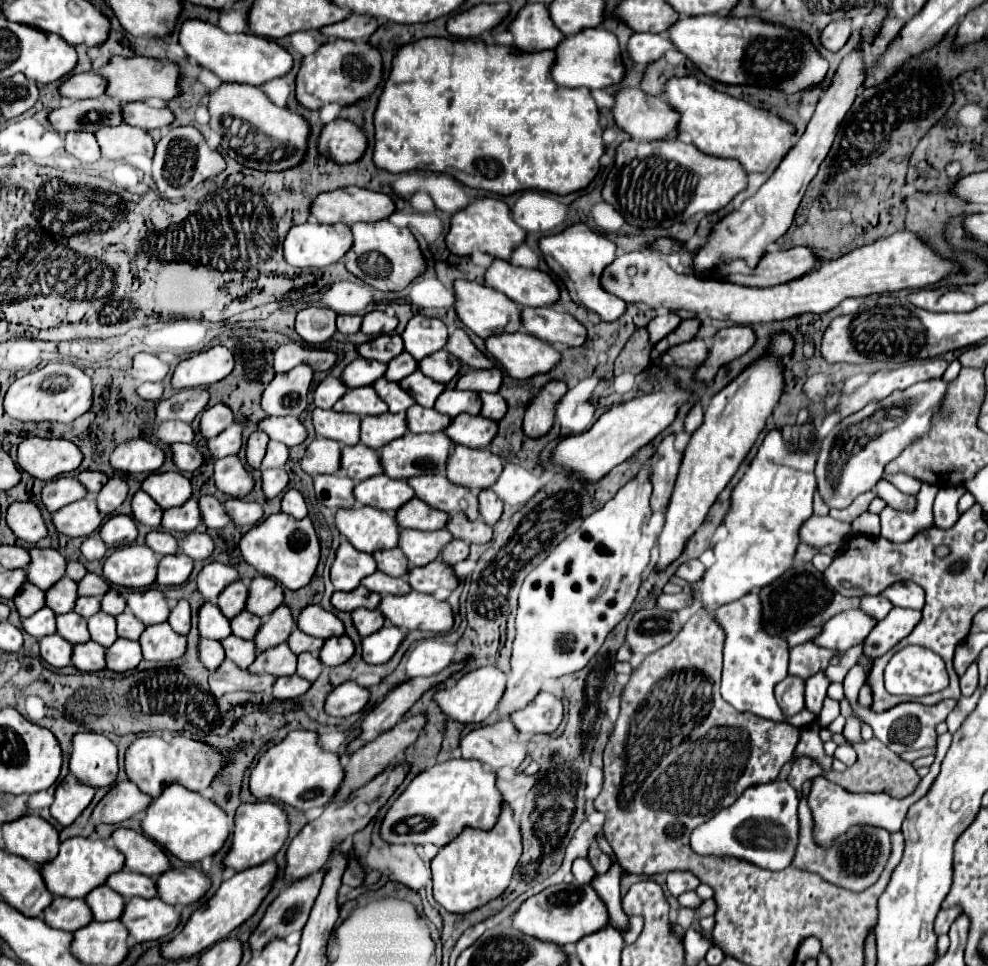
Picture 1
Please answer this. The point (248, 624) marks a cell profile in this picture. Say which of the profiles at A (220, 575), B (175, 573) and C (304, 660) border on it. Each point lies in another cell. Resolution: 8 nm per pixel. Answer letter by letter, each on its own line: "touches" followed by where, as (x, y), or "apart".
A: apart
B: apart
C: apart

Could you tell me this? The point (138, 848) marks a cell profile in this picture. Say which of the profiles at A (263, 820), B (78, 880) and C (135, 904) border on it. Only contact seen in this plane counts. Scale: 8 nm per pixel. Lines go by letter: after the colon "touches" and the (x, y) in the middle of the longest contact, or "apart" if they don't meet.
A: apart
B: touches (119, 852)
C: apart

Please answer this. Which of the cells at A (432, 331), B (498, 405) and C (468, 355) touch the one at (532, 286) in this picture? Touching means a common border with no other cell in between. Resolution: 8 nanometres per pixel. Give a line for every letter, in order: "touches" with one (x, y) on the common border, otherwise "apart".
A: apart
B: apart
C: apart

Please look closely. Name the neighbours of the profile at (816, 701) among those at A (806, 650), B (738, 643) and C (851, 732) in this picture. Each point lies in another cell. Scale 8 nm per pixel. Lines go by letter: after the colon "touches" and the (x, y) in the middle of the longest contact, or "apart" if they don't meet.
A: touches (814, 674)
B: touches (810, 712)
C: apart

